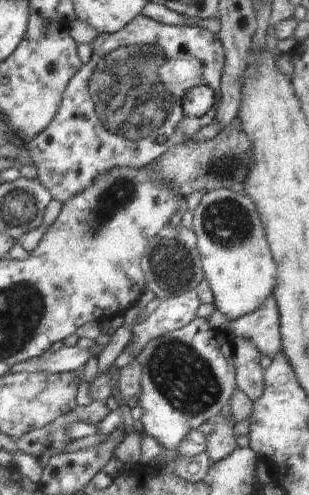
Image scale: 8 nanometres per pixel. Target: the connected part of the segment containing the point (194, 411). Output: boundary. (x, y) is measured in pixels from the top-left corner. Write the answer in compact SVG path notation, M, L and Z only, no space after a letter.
M196 316L186 326L149 340L135 356L141 368L141 391L135 404L140 405L143 410L140 418L144 428L143 435L154 437L166 451L174 452L192 429L218 418L221 408L228 404L237 387L233 356L226 352L222 343L214 335L208 320Z

